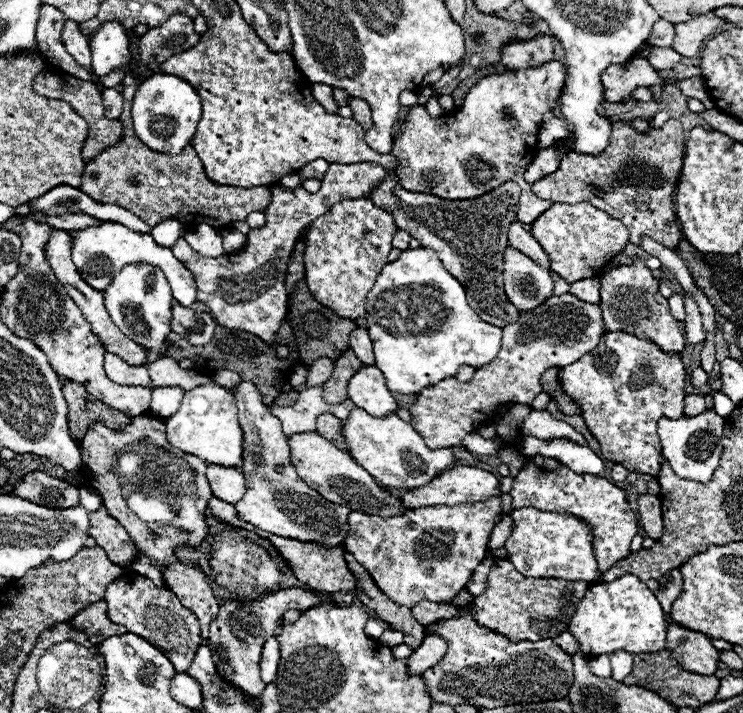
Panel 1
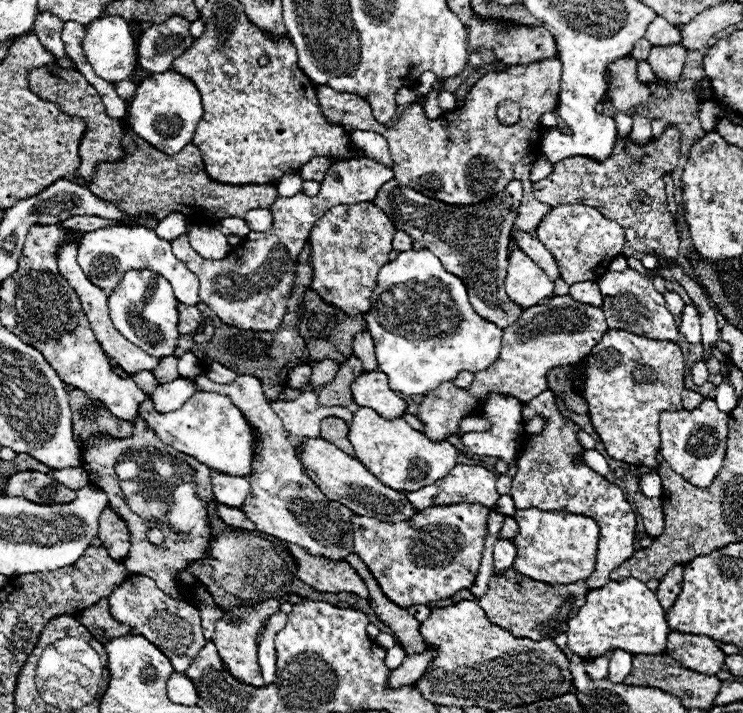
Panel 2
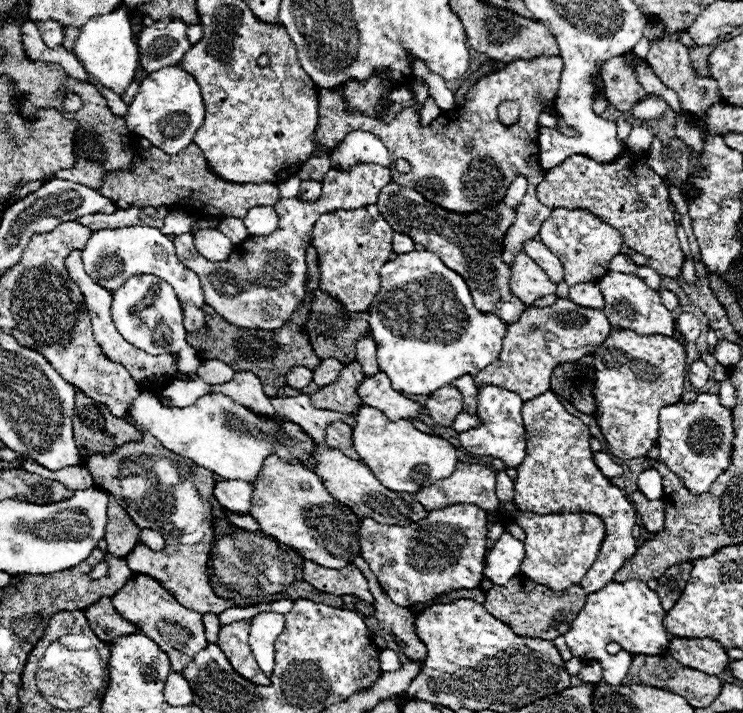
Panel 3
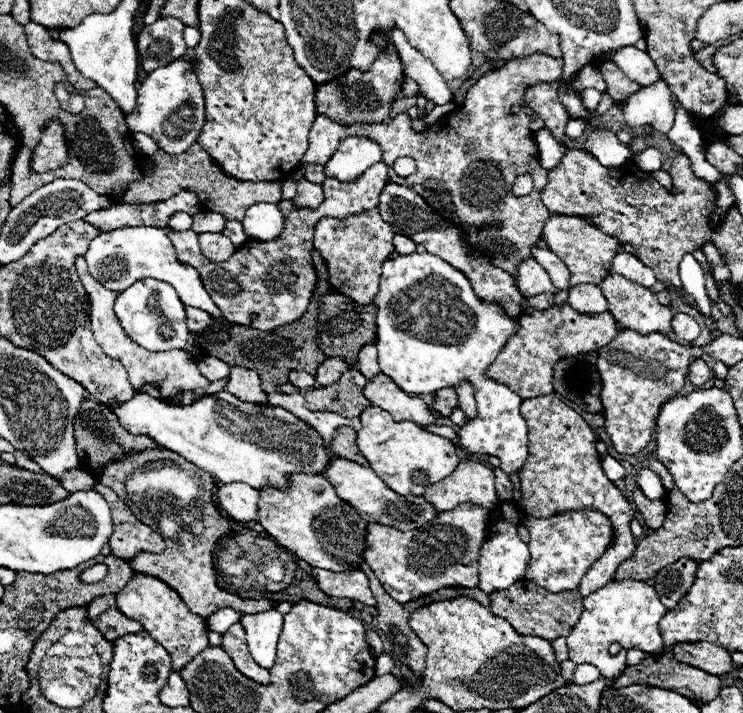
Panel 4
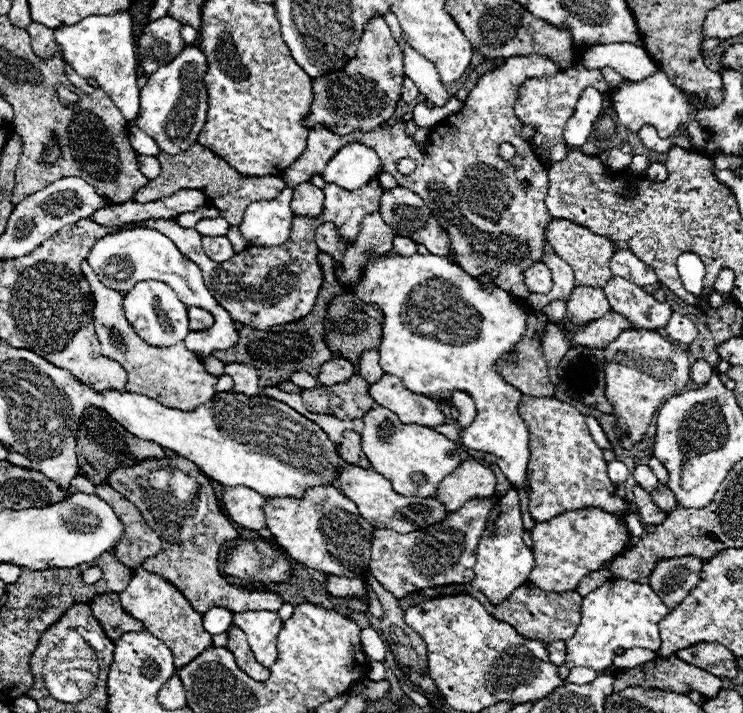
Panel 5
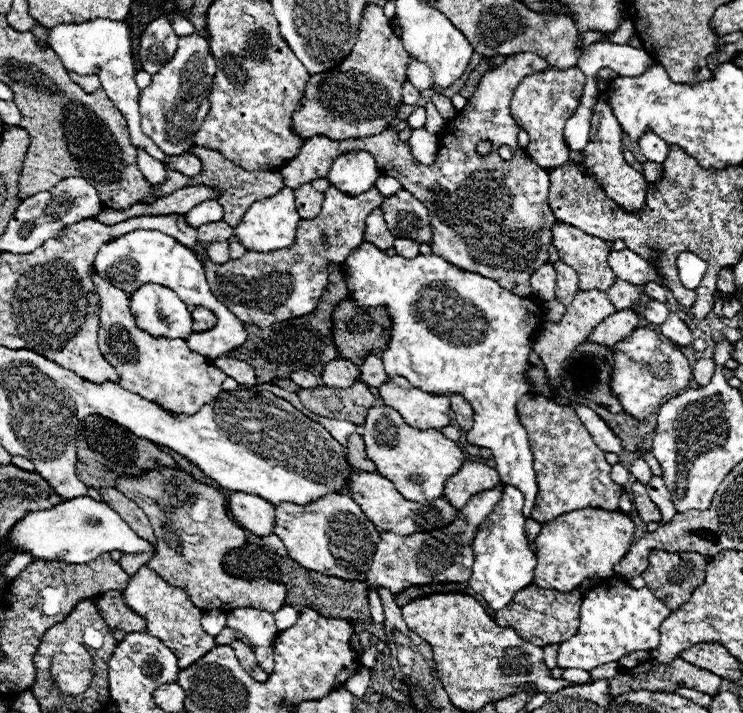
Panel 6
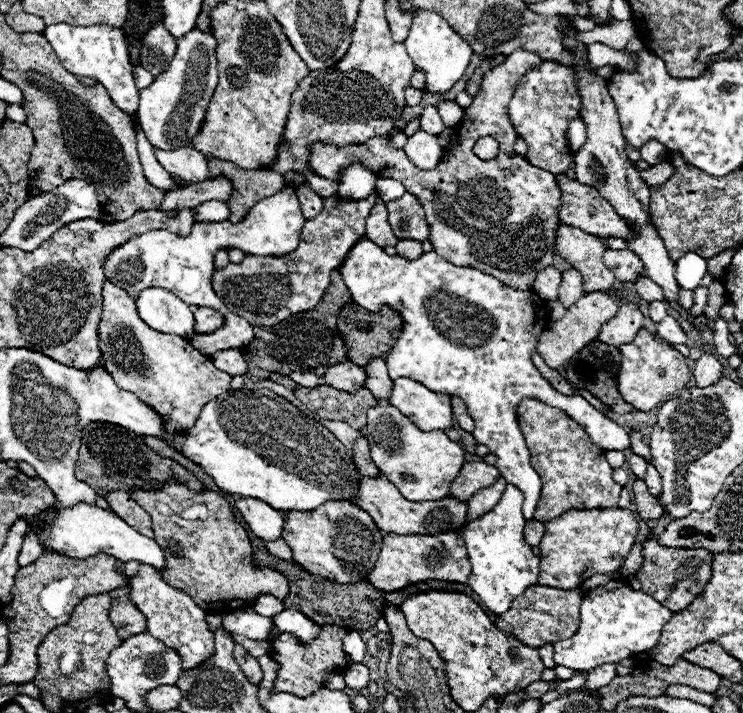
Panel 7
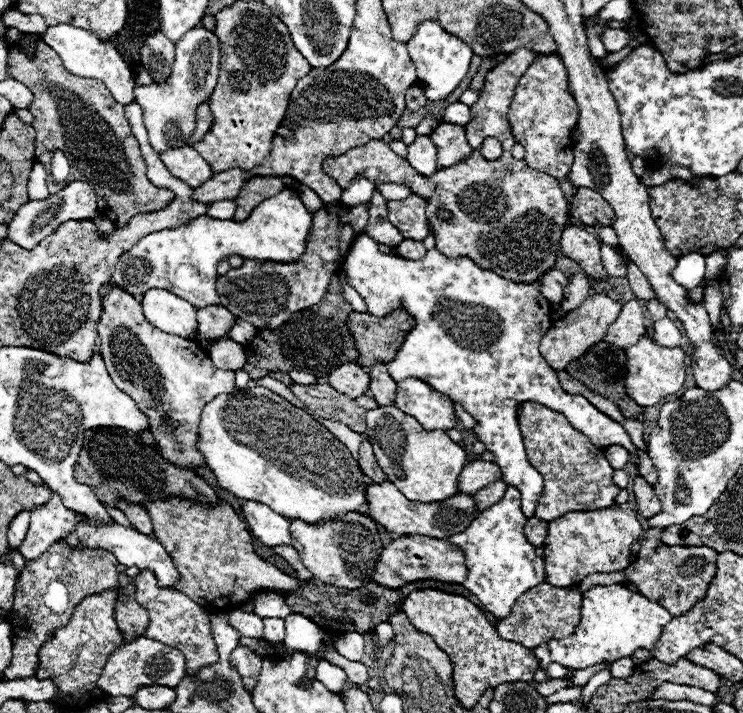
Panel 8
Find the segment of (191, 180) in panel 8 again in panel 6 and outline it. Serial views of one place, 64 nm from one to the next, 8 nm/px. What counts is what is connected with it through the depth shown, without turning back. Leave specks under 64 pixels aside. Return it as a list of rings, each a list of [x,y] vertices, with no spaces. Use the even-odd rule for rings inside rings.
[[[88,20],[82,24],[58,24],[50,28],[50,46],[60,56],[62,64],[80,74],[96,74],[100,78],[102,88],[110,96],[112,104],[122,112],[122,116],[128,122],[130,140],[136,148],[144,148],[152,158],[164,162],[168,156],[142,132],[140,128],[140,112],[138,112],[138,96],[140,88],[134,82],[136,68],[134,68],[134,56],[132,56],[132,40],[130,40],[130,28],[124,20]],[[180,154],[180,156],[170,156],[170,166],[186,176],[196,176],[202,168],[200,168],[200,160],[196,160],[194,156],[188,154]]]

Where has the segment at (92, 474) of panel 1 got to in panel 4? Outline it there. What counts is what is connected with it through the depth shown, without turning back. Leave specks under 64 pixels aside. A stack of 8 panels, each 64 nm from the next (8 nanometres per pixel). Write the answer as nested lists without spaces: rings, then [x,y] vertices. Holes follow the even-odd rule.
[[[156,446],[154,450],[144,452],[126,452],[126,456],[120,462],[110,462],[102,468],[102,472],[96,472],[96,482],[112,488],[132,510],[132,514],[152,530],[160,532],[160,520],[170,518],[180,528],[178,536],[162,536],[166,542],[166,550],[160,554],[144,554],[144,560],[128,560],[130,568],[134,572],[150,574],[160,578],[164,584],[168,584],[172,590],[178,592],[182,602],[196,612],[198,616],[210,616],[216,610],[222,608],[234,608],[242,610],[246,614],[262,612],[270,608],[270,600],[242,600],[226,590],[220,590],[216,586],[216,572],[214,572],[214,548],[220,536],[230,534],[230,524],[218,514],[212,502],[212,490],[214,490],[214,478],[194,466],[192,462],[184,460],[182,456],[166,450],[164,446]]]

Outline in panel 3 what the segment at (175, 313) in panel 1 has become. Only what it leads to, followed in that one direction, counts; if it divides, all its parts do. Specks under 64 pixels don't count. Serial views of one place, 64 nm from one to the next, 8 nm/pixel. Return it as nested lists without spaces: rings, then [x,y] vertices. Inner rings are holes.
[[[182,304],[182,312],[184,312],[184,326],[186,326],[186,332],[194,332],[194,330],[204,328],[206,320],[204,320],[204,312],[202,312],[200,308]]]

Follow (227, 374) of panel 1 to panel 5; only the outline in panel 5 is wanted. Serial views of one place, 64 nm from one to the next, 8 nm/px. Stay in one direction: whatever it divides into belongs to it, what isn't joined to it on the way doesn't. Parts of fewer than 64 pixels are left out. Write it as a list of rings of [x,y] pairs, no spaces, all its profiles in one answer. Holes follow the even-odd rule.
[[[214,356],[204,358],[202,364],[204,364],[204,368],[206,368],[208,374],[214,374],[214,376],[222,376],[222,374],[224,374],[224,362],[220,362],[220,360],[214,358]]]

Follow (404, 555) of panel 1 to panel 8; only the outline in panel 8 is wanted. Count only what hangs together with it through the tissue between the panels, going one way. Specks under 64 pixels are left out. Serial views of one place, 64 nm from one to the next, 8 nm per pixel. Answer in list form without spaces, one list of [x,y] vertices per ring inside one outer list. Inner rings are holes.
[[[496,480],[494,484],[490,484],[490,486],[482,488],[482,490],[478,490],[478,492],[474,494],[476,508],[478,508],[478,510],[486,510],[486,508],[494,506],[494,504],[504,496],[506,488],[508,488],[508,486],[506,486],[504,480]],[[398,536],[390,540],[376,564],[372,580],[386,588],[400,588],[410,580],[442,580],[462,584],[466,580],[468,568],[460,548],[452,546],[448,538],[430,538],[430,536]]]

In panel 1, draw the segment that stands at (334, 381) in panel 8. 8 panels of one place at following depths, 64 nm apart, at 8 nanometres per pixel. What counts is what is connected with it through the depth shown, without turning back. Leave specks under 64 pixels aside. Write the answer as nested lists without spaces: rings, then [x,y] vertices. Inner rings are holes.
[[[318,358],[312,366],[308,366],[308,378],[306,378],[306,386],[310,384],[318,384],[322,386],[330,374],[334,370],[334,362],[330,358]]]

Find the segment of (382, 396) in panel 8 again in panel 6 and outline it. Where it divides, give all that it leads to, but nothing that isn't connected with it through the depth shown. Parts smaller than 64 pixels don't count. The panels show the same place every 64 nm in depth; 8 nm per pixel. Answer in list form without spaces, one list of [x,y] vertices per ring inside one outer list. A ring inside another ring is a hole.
[[[368,354],[364,358],[364,364],[360,366],[360,380],[370,384],[370,388],[378,388],[386,382],[388,374],[384,370],[384,364],[382,364],[382,358],[378,354]]]

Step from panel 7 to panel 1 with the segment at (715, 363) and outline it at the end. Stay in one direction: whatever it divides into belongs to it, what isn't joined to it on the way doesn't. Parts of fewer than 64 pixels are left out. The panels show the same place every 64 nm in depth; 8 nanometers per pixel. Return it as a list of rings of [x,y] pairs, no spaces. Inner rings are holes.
[[[700,366],[692,370],[692,374],[690,374],[690,384],[692,384],[694,388],[706,388],[706,386],[708,386],[708,376],[706,376],[706,372],[704,372]]]

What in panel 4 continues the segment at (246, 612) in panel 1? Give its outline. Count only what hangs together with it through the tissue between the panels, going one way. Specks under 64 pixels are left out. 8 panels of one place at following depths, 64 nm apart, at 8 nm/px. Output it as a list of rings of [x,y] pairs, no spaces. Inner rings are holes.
[[[234,624],[230,626],[224,634],[222,634],[222,648],[226,650],[226,654],[232,658],[234,666],[238,668],[238,672],[242,672],[246,678],[268,686],[270,684],[270,672],[266,672],[264,668],[260,668],[246,646],[246,632],[242,624]]]

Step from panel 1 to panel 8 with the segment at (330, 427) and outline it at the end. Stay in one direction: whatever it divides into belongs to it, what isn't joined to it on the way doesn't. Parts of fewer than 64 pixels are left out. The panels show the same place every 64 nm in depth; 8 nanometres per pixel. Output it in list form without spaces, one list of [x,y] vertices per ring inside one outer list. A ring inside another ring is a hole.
[[[362,440],[360,450],[358,450],[358,466],[362,468],[362,472],[372,478],[374,482],[384,482],[386,476],[382,472],[382,468],[376,464],[374,460],[374,452],[372,452],[372,444],[368,440]]]

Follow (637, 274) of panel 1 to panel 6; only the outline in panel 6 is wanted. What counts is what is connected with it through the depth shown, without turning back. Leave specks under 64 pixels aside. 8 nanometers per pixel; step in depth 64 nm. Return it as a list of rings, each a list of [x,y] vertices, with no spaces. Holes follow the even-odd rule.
[[[616,278],[614,284],[606,290],[606,296],[610,296],[610,302],[614,302],[614,308],[620,310],[638,310],[638,300],[642,296],[642,290],[626,280]],[[648,300],[644,312],[640,312],[640,316],[642,316],[648,324],[652,324],[652,326],[660,326],[660,324],[668,318],[668,314],[670,314],[668,304],[658,302],[658,300]]]

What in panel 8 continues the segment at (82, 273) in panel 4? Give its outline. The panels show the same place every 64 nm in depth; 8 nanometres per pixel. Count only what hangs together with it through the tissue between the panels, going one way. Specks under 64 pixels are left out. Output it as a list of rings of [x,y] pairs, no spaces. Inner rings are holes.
[[[112,286],[110,292],[104,296],[104,310],[102,310],[102,316],[98,322],[98,350],[100,350],[100,356],[108,368],[114,384],[122,392],[132,396],[136,400],[138,408],[144,414],[148,414],[148,420],[152,426],[150,432],[158,440],[160,454],[166,460],[170,460],[172,464],[178,464],[184,468],[188,468],[188,466],[206,468],[202,456],[194,448],[196,438],[198,438],[200,412],[202,412],[204,404],[208,404],[218,394],[230,394],[234,390],[234,372],[214,368],[206,350],[200,348],[194,340],[186,340],[176,334],[166,334],[166,332],[154,328],[152,324],[148,324],[146,318],[142,316],[142,308],[134,300],[134,296],[130,296],[128,292],[124,292],[118,286]]]

